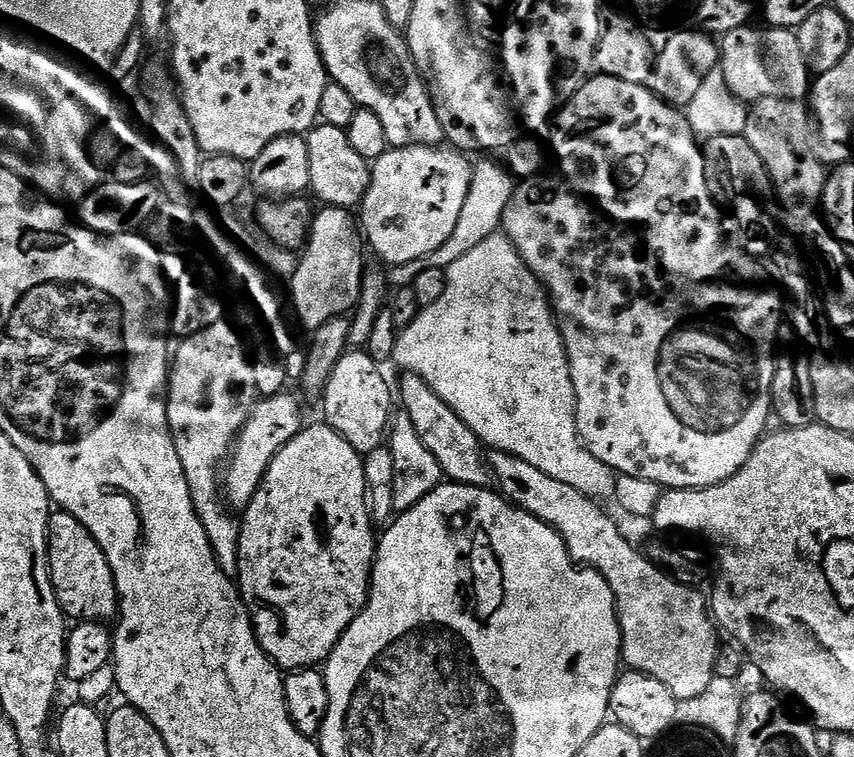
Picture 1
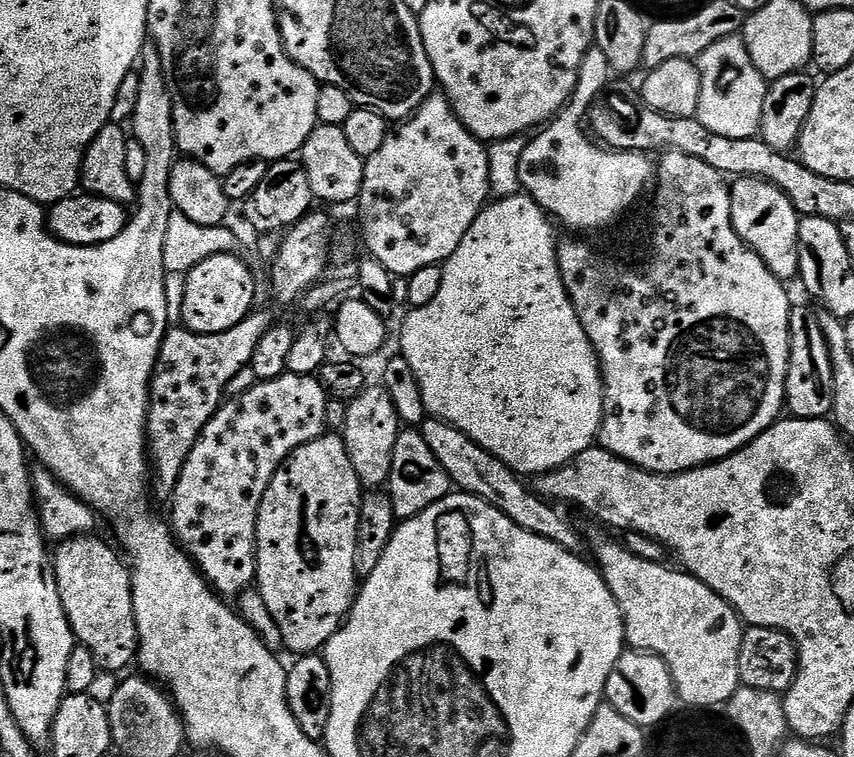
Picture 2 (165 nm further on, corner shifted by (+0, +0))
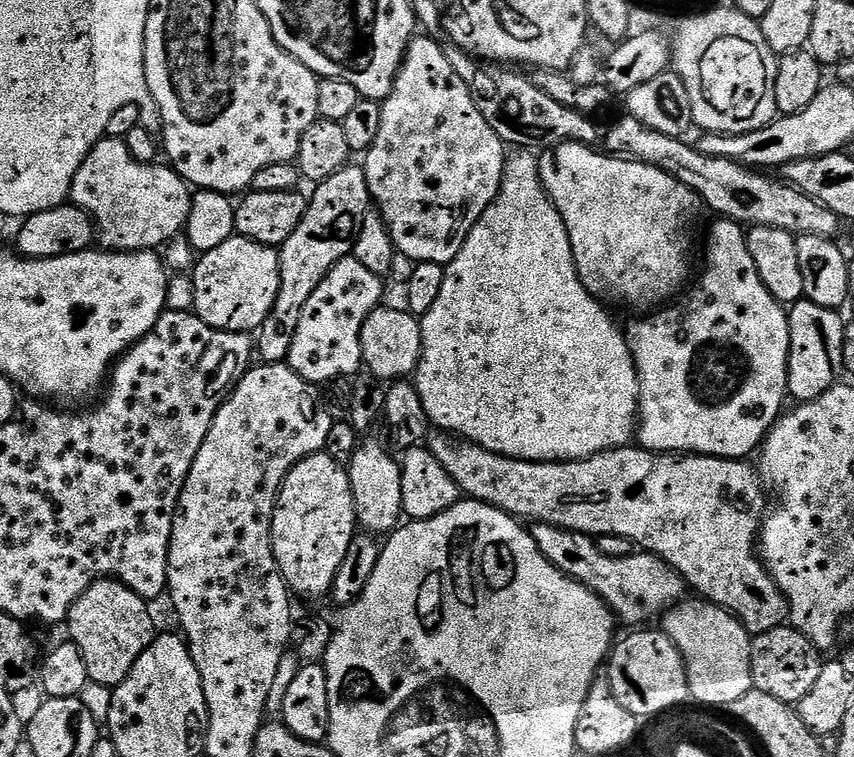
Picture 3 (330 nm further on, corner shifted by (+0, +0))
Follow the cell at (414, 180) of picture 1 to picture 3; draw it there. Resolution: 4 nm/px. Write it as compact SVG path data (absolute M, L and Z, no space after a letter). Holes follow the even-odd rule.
M417 35L409 44L408 53L404 56L404 65L400 67L400 72L396 75L392 92L381 103L380 109L382 110L382 122L378 125L378 138L374 138L374 146L368 148L362 160L368 192L372 195L372 204L375 211L379 212L380 217L386 222L386 226L390 230L392 245L395 246L397 252L406 254L406 258L416 261L417 264L438 263L447 266L462 250L462 246L466 242L470 230L474 230L478 218L482 218L482 214L500 193L506 159L505 142L502 138L498 138L494 126L490 126L490 122L486 122L482 110L478 110L469 81L460 77L459 70L448 61L447 54L428 36Z

